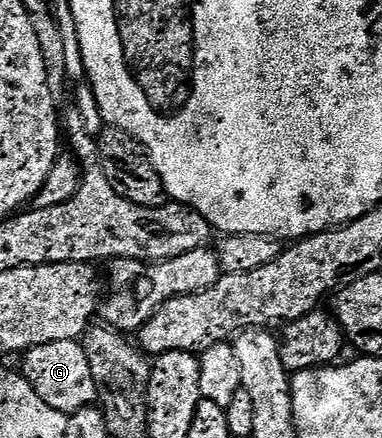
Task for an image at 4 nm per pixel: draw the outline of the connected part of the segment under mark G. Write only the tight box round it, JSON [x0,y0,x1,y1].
[20,340,97,415]

